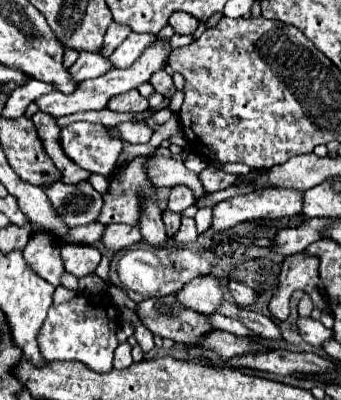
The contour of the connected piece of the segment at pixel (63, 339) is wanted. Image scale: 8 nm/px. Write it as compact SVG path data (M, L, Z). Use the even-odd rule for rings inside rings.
M78 293L74 299L50 307L48 317L38 331L38 347L46 361L80 361L98 373L106 373L112 369L114 349L118 347L116 325L118 313L108 295Z

